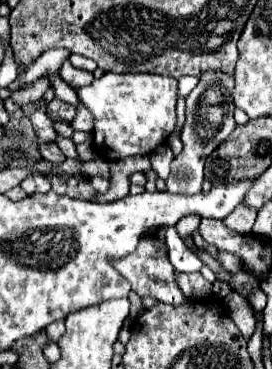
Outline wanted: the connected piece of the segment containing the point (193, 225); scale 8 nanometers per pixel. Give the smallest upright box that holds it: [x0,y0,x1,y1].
[175,216,201,238]

